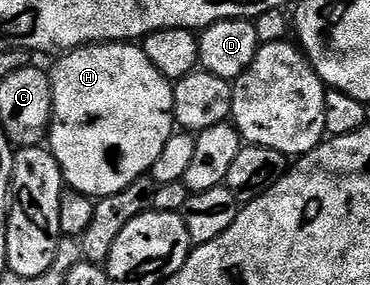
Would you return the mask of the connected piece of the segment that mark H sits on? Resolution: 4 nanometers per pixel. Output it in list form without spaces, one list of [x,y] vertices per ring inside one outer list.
[[[132,41],[122,43],[90,43],[86,47],[76,47],[72,51],[65,51],[59,56],[56,68],[51,68],[52,80],[52,126],[48,132],[47,142],[50,144],[52,156],[58,161],[60,171],[64,174],[64,182],[71,190],[90,195],[93,199],[101,199],[107,195],[118,193],[130,185],[130,181],[145,178],[151,172],[154,161],[158,161],[158,153],[162,153],[166,141],[174,134],[174,97],[172,96],[173,84],[165,79],[154,65],[150,65],[150,57],[146,57],[143,46]]]

